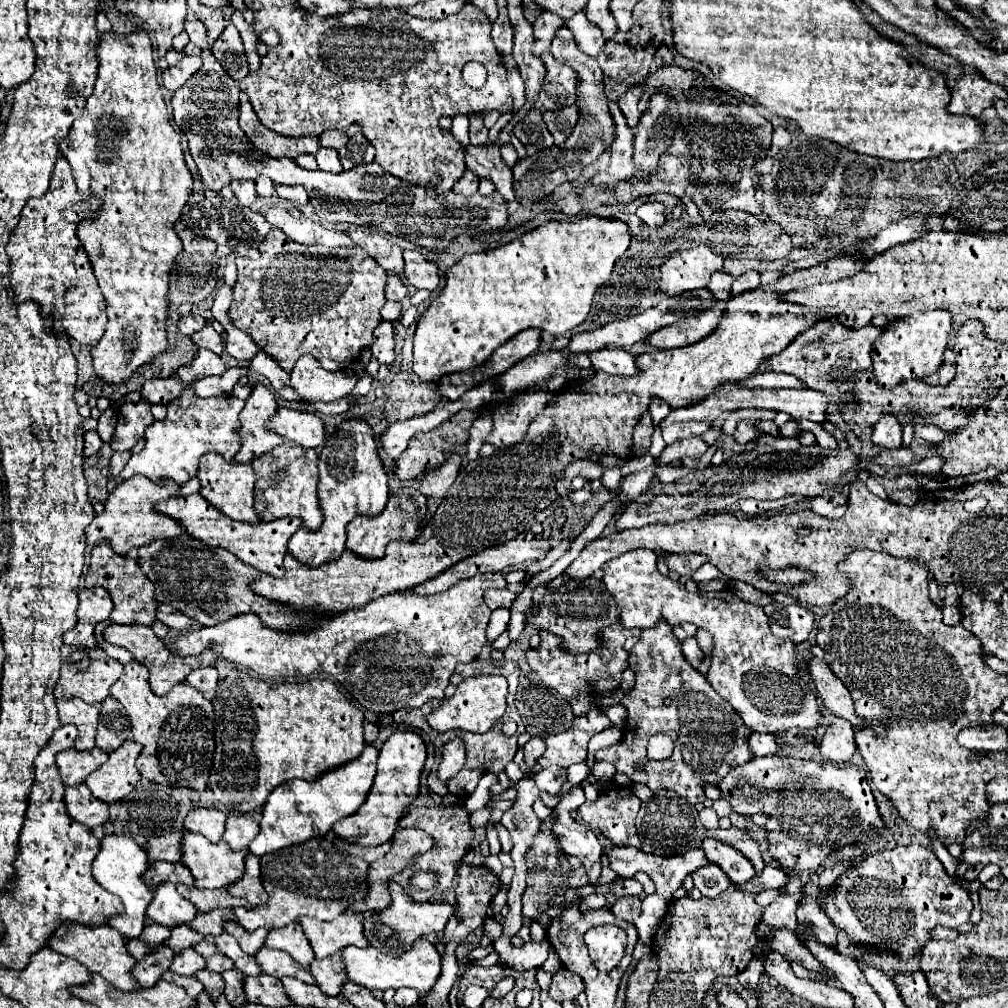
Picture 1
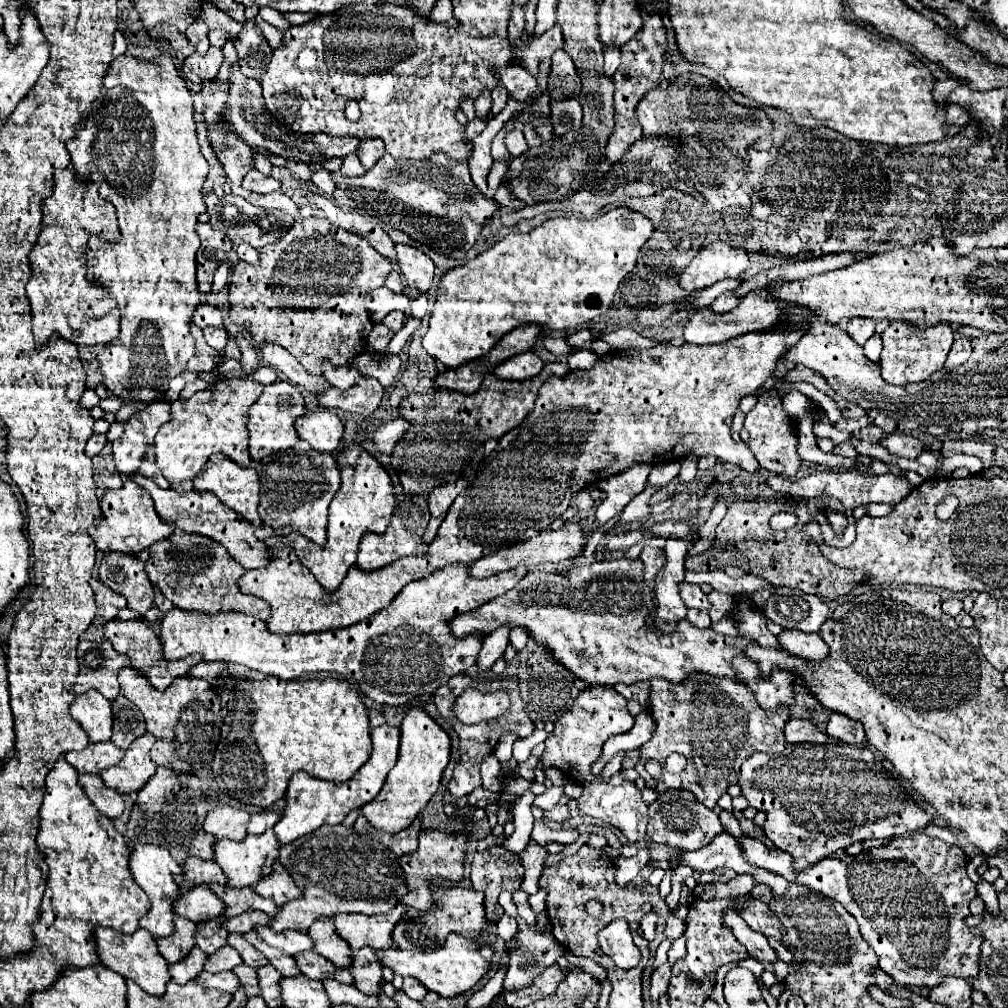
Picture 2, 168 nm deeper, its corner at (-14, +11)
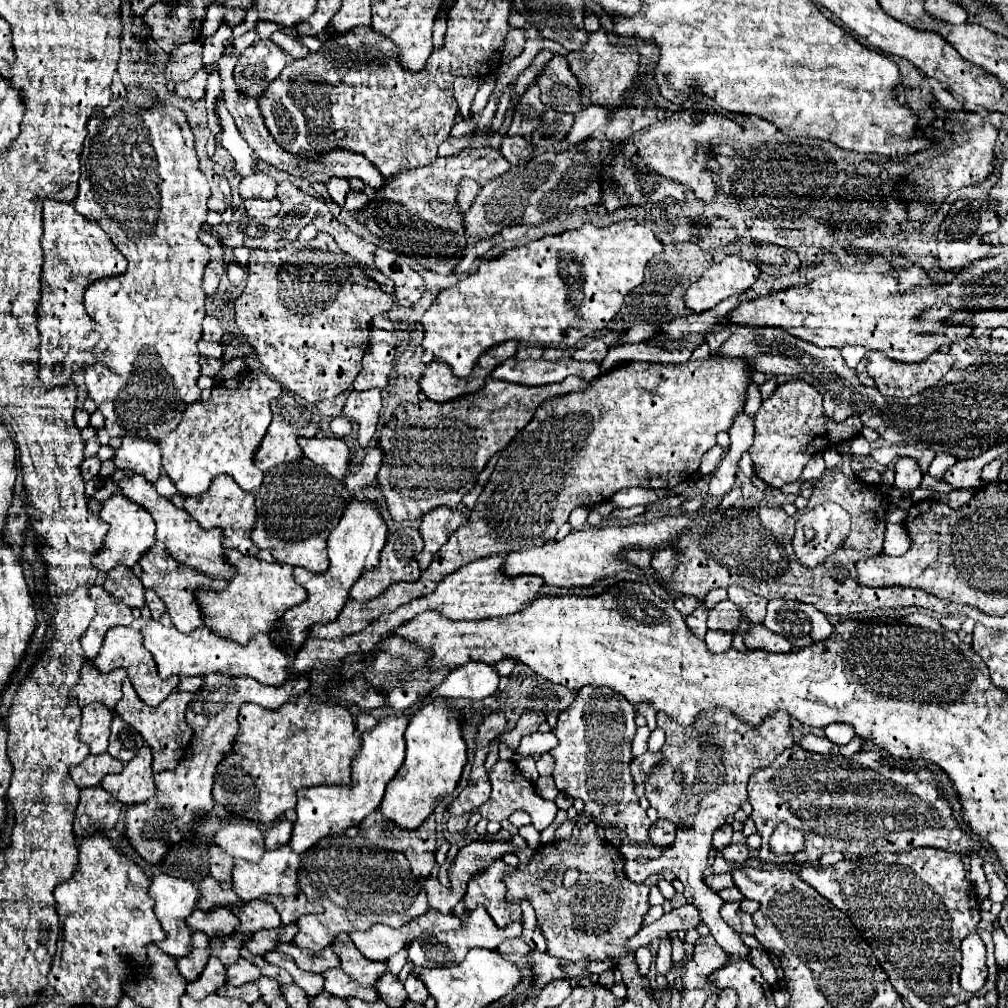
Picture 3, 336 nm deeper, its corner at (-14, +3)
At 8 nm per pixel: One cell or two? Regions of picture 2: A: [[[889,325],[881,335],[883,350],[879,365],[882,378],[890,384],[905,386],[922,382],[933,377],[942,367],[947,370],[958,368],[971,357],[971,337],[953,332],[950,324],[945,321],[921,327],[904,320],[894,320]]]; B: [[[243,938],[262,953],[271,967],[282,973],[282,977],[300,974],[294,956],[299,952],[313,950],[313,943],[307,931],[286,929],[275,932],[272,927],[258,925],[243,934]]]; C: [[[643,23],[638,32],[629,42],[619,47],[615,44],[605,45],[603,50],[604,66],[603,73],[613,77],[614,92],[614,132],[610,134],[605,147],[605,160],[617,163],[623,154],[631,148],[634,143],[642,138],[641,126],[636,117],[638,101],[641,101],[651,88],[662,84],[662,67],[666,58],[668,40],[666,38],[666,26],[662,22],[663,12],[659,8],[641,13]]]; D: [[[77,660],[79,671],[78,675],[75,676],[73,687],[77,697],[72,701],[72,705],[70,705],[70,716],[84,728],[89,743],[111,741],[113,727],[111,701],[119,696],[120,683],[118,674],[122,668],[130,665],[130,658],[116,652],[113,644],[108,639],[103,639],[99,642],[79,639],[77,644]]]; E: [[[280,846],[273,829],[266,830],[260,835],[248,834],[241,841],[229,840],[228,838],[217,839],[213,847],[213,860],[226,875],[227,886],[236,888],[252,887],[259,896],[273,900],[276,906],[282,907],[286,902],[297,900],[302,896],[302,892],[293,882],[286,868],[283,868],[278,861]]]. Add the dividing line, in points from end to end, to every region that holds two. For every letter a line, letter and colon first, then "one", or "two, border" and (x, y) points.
A: two, border (954, 332), (953, 342), (943, 363), (944, 366)
B: two, border (252, 929), (270, 946), (281, 949), (293, 957)
C: two, border (620, 47), (620, 63), (613, 76)
D: two, border (77, 695), (93, 688), (110, 701)
E: two, border (277, 859), (271, 864), (269, 872), (251, 886)

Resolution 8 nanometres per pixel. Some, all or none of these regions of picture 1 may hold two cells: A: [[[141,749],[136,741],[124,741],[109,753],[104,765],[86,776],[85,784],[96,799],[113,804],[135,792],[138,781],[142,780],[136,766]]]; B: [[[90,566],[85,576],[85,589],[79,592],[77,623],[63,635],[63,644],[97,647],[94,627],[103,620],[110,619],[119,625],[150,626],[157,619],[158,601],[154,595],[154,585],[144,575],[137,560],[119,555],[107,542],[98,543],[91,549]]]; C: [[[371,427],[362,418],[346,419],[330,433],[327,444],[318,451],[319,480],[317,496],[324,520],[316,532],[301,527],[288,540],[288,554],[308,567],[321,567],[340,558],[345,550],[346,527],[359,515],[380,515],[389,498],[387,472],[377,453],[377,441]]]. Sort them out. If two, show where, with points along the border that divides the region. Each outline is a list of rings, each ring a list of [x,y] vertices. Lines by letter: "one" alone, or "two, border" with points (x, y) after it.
A: one
B: two, border (86, 588), (96, 585), (101, 586), (108, 593), (112, 604), (108, 617)
C: one

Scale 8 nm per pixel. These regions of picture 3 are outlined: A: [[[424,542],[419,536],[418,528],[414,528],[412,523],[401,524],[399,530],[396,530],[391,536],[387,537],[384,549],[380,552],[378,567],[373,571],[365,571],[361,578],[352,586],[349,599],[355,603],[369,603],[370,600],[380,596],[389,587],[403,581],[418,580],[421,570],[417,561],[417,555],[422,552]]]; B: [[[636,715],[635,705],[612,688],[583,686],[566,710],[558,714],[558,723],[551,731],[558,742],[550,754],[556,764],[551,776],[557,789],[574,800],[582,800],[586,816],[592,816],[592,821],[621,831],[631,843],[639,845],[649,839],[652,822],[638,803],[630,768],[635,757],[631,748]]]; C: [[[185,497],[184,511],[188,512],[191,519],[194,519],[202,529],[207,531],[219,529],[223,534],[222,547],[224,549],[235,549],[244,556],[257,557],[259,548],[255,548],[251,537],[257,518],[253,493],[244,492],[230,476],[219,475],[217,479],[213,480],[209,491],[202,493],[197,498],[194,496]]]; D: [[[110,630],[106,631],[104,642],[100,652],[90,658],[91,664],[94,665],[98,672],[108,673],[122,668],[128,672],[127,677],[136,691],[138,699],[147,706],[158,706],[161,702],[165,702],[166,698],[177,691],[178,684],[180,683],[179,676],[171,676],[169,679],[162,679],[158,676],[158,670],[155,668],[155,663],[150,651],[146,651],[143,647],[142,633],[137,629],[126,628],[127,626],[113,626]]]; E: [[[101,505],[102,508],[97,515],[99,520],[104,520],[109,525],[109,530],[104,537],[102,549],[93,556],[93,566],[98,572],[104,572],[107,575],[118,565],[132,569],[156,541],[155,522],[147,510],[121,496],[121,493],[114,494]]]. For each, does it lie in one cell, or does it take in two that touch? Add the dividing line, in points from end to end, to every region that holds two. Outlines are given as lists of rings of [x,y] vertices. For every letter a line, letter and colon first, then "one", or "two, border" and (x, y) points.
A: one
B: one
C: one
D: one
E: one

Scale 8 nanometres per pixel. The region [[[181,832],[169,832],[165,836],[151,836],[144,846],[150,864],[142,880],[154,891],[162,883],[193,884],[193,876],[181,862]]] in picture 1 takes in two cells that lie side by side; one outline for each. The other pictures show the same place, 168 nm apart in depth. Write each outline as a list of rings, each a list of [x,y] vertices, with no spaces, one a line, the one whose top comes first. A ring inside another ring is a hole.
[[[169,832],[165,836],[151,836],[144,846],[150,861],[181,863],[181,832]]]
[[[150,861],[148,870],[145,871],[142,880],[154,891],[162,883],[185,885],[193,884],[193,876],[188,867],[181,863],[170,863],[163,861]]]

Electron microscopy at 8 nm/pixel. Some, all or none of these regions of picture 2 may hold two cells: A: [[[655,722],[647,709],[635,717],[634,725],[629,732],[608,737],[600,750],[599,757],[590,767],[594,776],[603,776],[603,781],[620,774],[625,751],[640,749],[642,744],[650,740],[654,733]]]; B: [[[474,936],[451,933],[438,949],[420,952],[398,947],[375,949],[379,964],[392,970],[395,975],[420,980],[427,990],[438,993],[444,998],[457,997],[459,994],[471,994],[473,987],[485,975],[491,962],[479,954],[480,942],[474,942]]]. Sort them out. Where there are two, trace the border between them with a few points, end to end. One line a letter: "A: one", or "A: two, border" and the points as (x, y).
A: two, border (624, 752), (621, 751), (614, 756), (601, 769), (601, 774)
B: one

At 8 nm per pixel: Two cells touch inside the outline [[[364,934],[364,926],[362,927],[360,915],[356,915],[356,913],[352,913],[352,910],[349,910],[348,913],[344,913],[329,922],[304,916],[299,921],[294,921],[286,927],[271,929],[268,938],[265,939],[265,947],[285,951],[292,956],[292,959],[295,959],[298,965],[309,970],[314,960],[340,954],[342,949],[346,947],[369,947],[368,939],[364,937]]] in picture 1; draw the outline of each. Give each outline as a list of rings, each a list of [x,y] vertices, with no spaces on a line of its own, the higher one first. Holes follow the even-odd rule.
[[[352,910],[329,922],[304,916],[300,918],[299,923],[316,959],[340,954],[346,947],[369,947],[368,939],[364,937],[360,915],[352,913]]]
[[[294,921],[280,929],[269,930],[268,938],[265,939],[265,947],[285,951],[306,970],[309,970],[312,962],[316,960],[314,950],[299,921]]]

